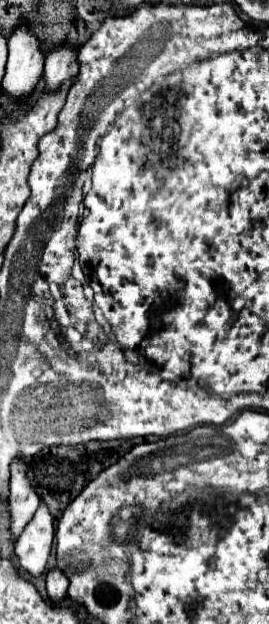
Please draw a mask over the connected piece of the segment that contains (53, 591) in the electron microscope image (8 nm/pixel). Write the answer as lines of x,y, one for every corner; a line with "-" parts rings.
59,569
49,571
49,573
45,575
45,579
47,579
47,595
49,595
49,599
51,599
53,603
65,599
67,587
69,587
69,579
67,579

